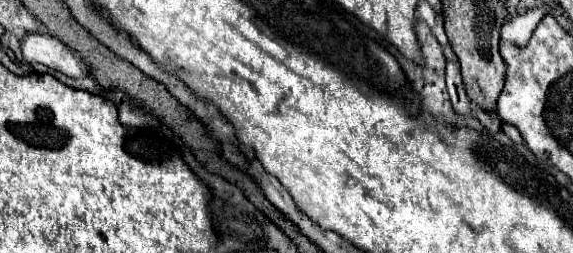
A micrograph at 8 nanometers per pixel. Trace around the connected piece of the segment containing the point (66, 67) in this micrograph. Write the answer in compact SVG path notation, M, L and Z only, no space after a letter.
M29 33L21 41L21 49L25 55L25 61L41 63L49 67L51 71L63 73L73 79L81 79L89 75L89 67L81 59L77 51L61 43L53 35L39 35L39 33Z

